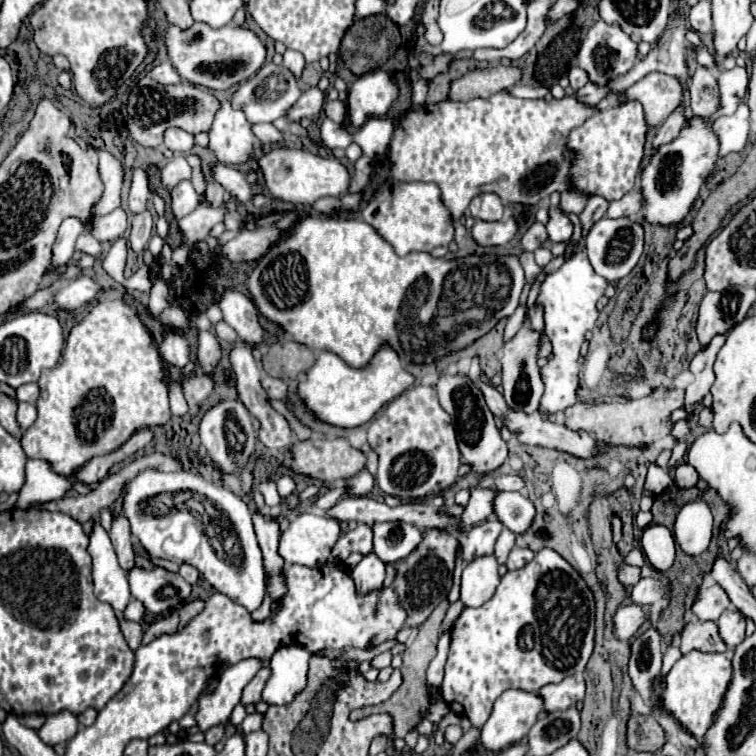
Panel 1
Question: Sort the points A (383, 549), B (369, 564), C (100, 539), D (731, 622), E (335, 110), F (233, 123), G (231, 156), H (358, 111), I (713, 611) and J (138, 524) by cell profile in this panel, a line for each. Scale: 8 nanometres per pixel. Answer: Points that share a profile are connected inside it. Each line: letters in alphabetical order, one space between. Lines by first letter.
A
B
C
D
E
F G
H
I
J

